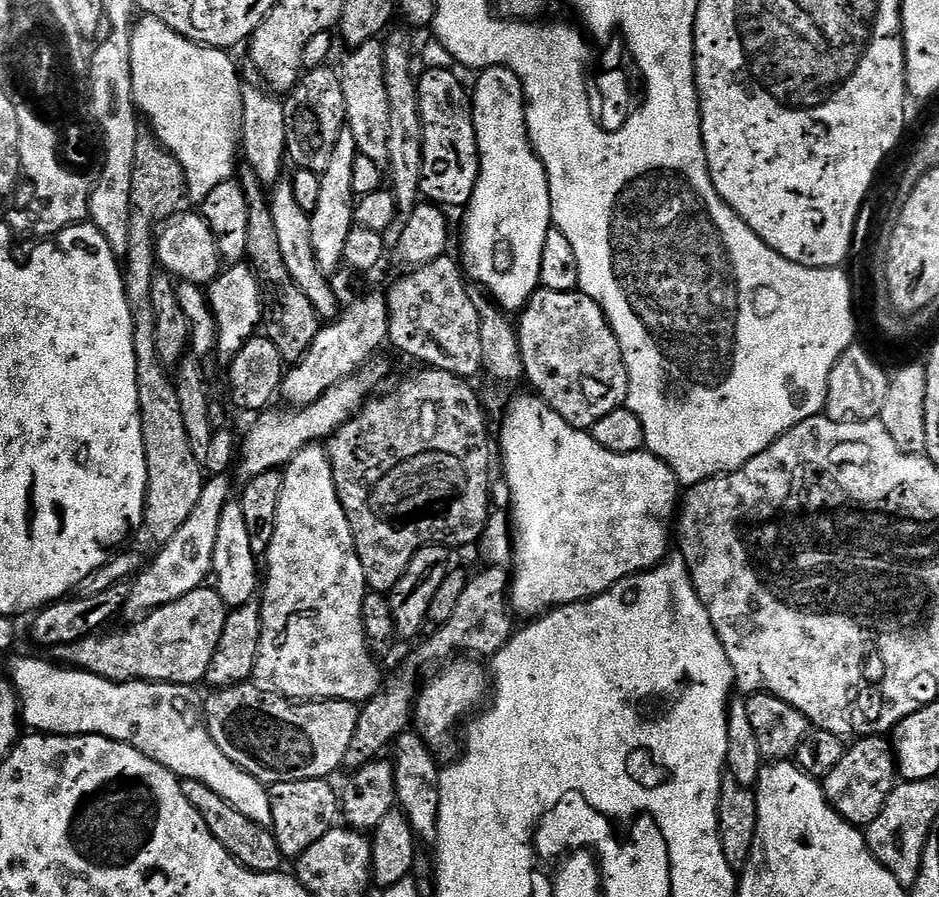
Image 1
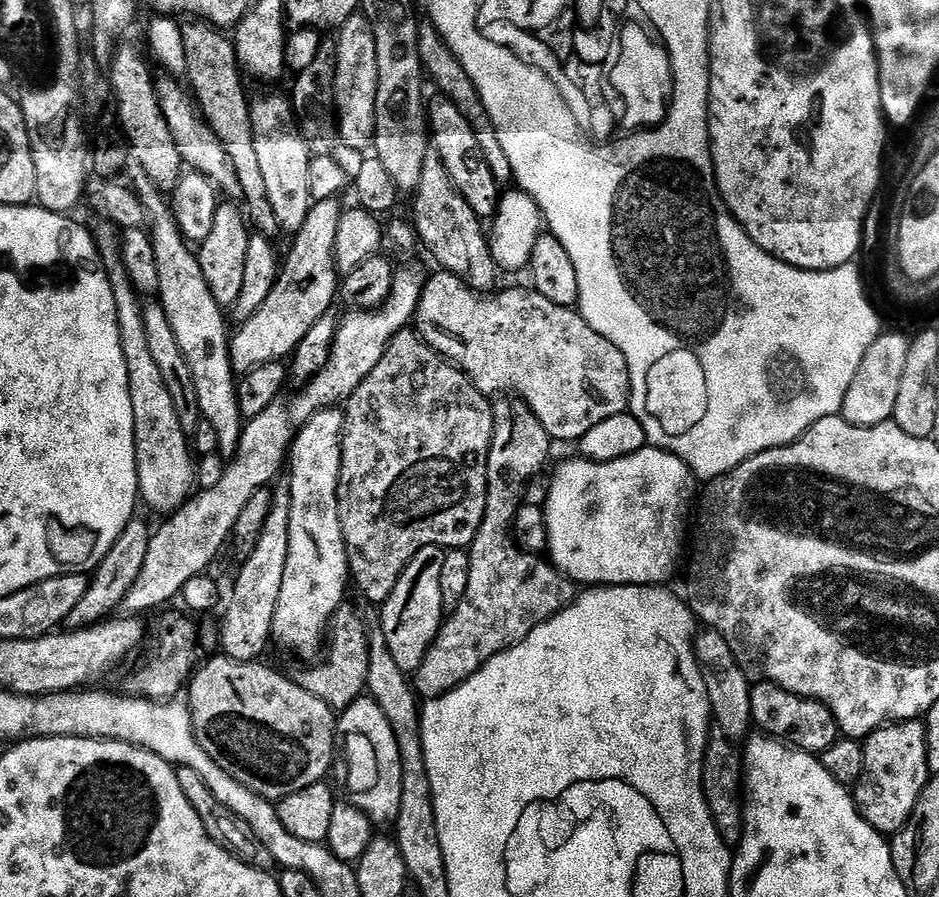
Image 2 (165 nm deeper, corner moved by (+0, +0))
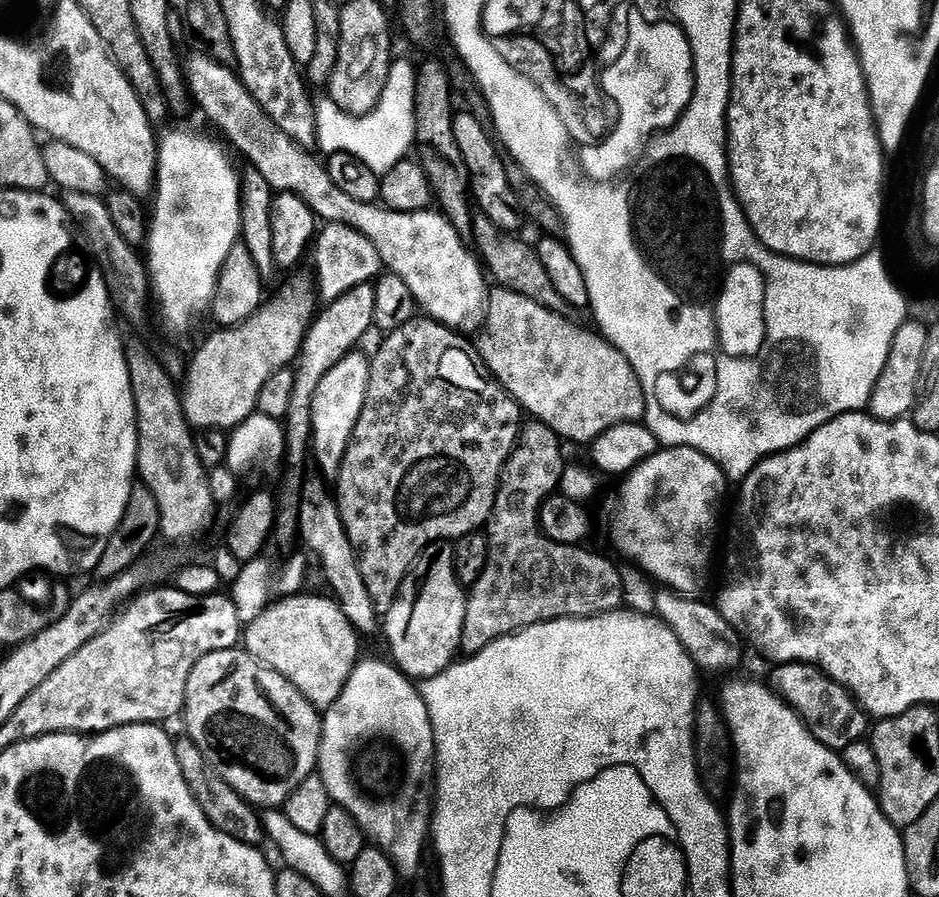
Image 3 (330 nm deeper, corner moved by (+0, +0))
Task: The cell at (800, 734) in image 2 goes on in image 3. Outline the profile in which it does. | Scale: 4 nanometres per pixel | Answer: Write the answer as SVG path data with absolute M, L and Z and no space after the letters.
M782 664L771 669L770 687L777 696L800 715L804 725L818 742L833 750L843 750L849 744L863 741L869 735L869 717L854 697L838 682L834 682L819 668L808 664Z

